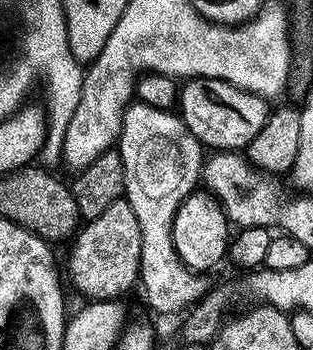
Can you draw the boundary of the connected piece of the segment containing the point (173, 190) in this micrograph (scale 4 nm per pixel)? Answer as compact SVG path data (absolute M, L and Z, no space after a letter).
M134 100L124 112L116 149L120 160L124 160L124 200L132 204L132 212L136 212L140 223L140 290L146 293L147 304L158 314L185 311L207 293L208 285L199 271L189 270L178 259L174 217L183 200L195 193L194 185L199 185L204 147L177 113Z

